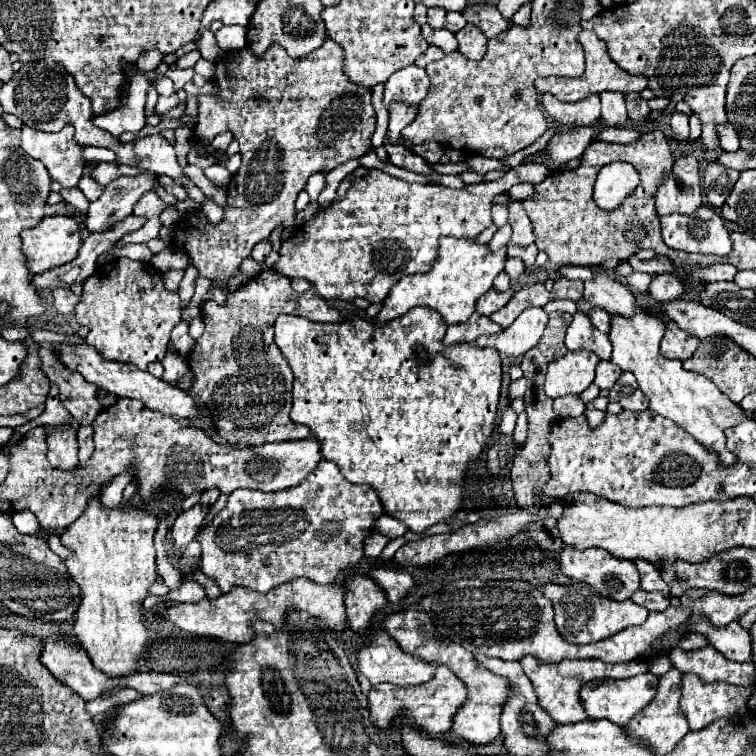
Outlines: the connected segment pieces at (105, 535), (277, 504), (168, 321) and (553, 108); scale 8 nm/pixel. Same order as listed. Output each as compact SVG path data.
M100 494L88 500L86 510L82 516L72 522L68 528L62 530L60 538L66 548L74 548L74 556L66 558L64 564L70 572L70 576L78 582L82 590L82 602L76 612L76 622L74 622L74 632L78 640L82 642L84 650L92 658L92 664L98 670L104 670L104 674L130 674L136 672L136 662L140 654L146 648L146 628L142 624L142 600L148 596L148 588L154 584L158 578L156 572L156 562L154 562L154 532L158 526L158 518L144 508L138 506L116 506L116 508L104 508L100 504Z
M322 458L316 470L304 478L302 488L288 488L270 494L242 488L234 490L228 498L228 506L196 536L202 546L200 566L208 578L218 582L222 592L228 592L234 586L268 592L284 582L290 582L292 578L308 578L316 584L332 584L360 562L364 556L364 540L374 530L374 520L384 514L384 506L372 486L348 482L340 474L336 462Z
M118 258L114 262L98 266L96 274L92 274L84 282L84 290L78 306L74 308L74 316L78 324L88 326L90 332L86 342L96 346L100 354L104 354L104 358L128 362L138 366L140 370L146 370L150 362L160 362L164 358L170 332L182 320L182 308L180 308L178 294L164 288L160 272L150 262L134 262L128 258Z
M548 92L548 94L542 94L540 102L542 102L542 108L546 110L546 114L564 128L590 126L600 118L600 96L598 94L592 94L584 100L566 104Z

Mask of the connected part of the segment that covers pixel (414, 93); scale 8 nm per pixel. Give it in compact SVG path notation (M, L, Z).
M416 64L406 66L388 78L384 88L384 104L388 106L394 100L406 104L420 104L420 100L428 94L428 86L430 80L424 68L418 68Z

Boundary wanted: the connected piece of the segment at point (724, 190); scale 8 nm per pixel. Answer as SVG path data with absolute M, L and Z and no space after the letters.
M708 164L704 170L704 192L706 192L708 204L714 208L720 208L728 198L728 194L732 192L738 178L740 178L738 170L724 168L720 164Z

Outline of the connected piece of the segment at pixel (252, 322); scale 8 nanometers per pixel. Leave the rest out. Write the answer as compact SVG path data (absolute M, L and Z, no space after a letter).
M276 270L260 272L248 284L232 292L226 306L218 306L216 302L202 306L206 330L186 358L194 374L190 394L210 410L218 434L230 444L258 446L266 442L302 440L310 434L310 428L290 420L294 378L274 342L272 328L278 314L301 315L313 322L342 320L340 312L330 308L314 290L296 294L290 288L290 280Z

